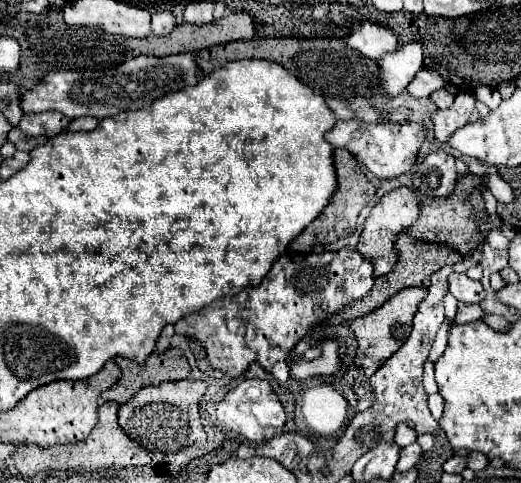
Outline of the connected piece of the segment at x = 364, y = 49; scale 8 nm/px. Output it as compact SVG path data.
M362 23L362 29L352 33L348 37L348 45L352 49L356 49L358 53L366 55L368 59L380 59L384 53L390 53L398 47L398 39L396 35L378 25L378 23Z

